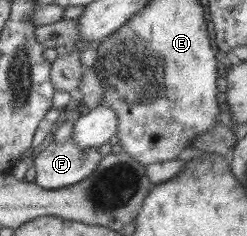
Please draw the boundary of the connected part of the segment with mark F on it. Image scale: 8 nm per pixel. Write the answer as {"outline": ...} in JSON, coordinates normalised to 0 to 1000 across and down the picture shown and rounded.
{"outline":[[[283,576],[255,606],[198,606],[138,669],[138,771],[170,801],[243,801],[364,742],[409,661],[389,627],[320,636]]]}

